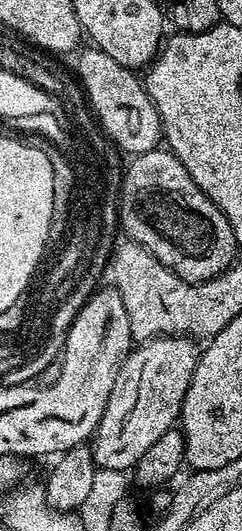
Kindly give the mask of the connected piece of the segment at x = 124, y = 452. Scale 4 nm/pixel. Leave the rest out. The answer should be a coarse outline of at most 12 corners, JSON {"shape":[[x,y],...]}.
{"shape":[[191,336],[124,360],[91,438],[131,470],[177,424],[198,360]]}

